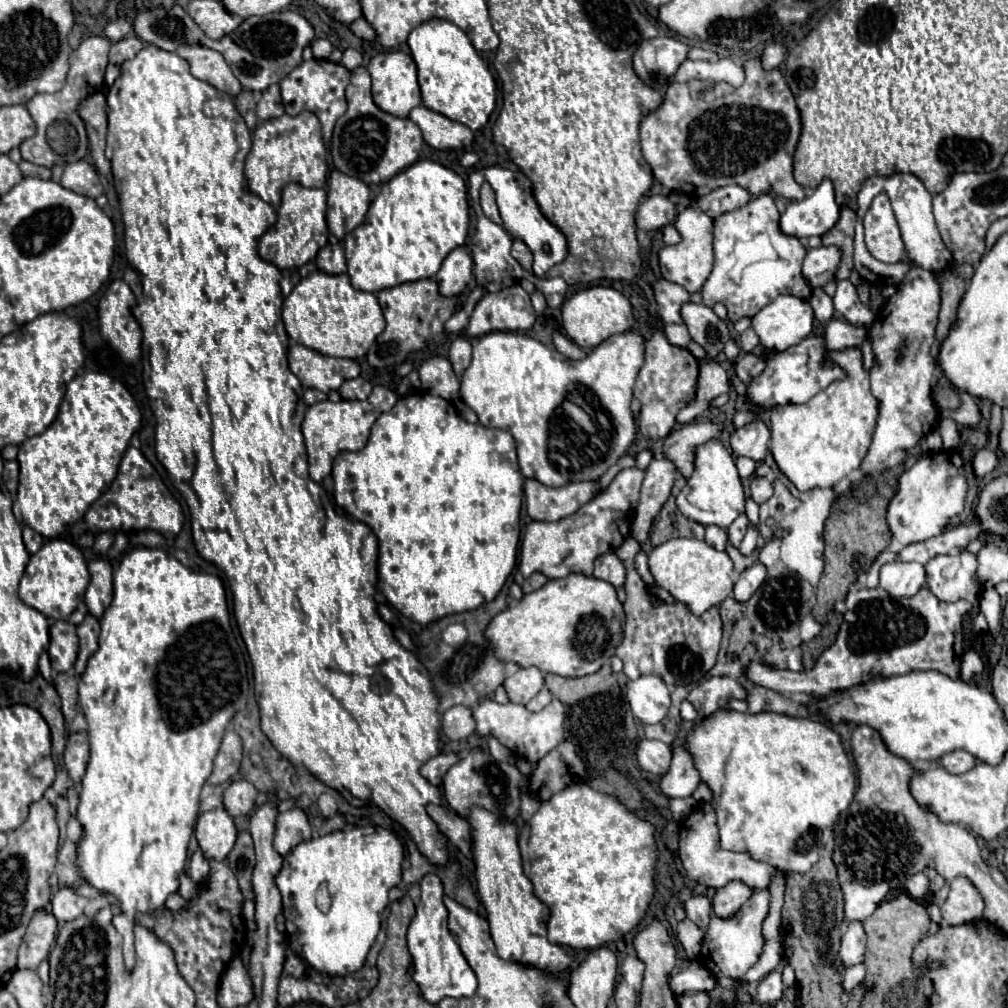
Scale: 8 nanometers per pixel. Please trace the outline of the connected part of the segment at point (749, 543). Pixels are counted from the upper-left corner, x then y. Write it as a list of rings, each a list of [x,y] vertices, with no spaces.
[[[750,526],[750,532],[746,532],[746,536],[744,536],[744,540],[742,540],[742,544],[740,544],[738,550],[744,556],[750,556],[756,550],[756,546],[758,546],[758,530],[754,526]]]

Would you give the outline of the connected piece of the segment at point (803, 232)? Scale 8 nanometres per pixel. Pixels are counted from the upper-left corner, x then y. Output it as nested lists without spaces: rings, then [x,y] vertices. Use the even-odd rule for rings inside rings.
[[[822,180],[812,196],[786,206],[780,218],[780,228],[784,234],[796,238],[822,236],[838,222],[838,216],[840,206],[834,202],[832,182]]]

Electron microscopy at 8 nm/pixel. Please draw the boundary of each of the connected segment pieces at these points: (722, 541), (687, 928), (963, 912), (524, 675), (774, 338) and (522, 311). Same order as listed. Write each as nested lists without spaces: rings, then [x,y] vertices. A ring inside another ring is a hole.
[[[706,526],[706,538],[704,538],[712,548],[716,548],[716,550],[726,550],[726,546],[728,546],[728,534],[726,534],[726,530],[722,530],[722,528],[718,528],[718,526]]]
[[[682,920],[678,922],[678,940],[682,942],[688,960],[694,960],[700,954],[700,946],[704,940],[704,930],[696,926],[692,920]]]
[[[958,876],[950,882],[948,900],[942,906],[942,926],[958,926],[980,920],[984,908],[984,898],[976,886],[966,876]]]
[[[520,668],[504,682],[510,702],[528,704],[544,686],[544,674],[538,668]]]
[[[784,294],[752,318],[752,328],[766,350],[784,352],[812,334],[812,322],[814,314],[810,304]]]
[[[514,284],[496,294],[486,292],[476,304],[466,330],[470,336],[482,336],[494,330],[530,330],[534,322],[536,314],[530,304],[530,296],[520,284]]]

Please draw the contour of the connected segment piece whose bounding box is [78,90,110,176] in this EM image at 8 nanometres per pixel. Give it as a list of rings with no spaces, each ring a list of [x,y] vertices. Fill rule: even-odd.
[[[102,90],[86,96],[80,106],[78,114],[84,120],[88,140],[90,140],[90,152],[94,158],[94,164],[98,172],[104,176],[110,176],[110,162],[104,156],[106,148],[106,96]]]

